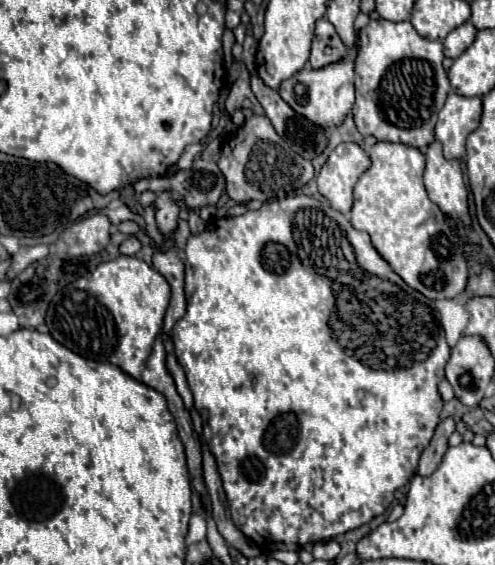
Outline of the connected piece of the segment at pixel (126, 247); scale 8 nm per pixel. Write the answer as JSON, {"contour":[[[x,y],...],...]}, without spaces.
{"contour":[[[129,237],[129,239],[125,239],[125,241],[119,245],[121,255],[135,255],[139,249],[141,249],[141,243],[139,243],[137,237]]]}

